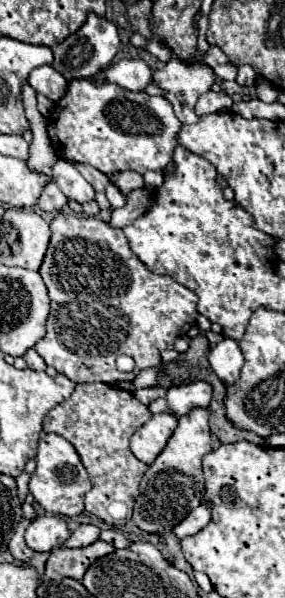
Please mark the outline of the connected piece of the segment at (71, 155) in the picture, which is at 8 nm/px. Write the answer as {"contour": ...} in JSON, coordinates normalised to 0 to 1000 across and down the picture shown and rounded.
{"contour":[[[253,135],[232,159],[189,176],[182,192],[168,196],[168,229],[182,246],[196,249],[196,259],[232,269],[316,273],[365,293],[407,293],[442,283],[477,289],[512,289],[526,283],[568,286],[604,266],[632,212],[639,209],[625,206],[596,172],[575,162],[470,156],[379,135]]]}

